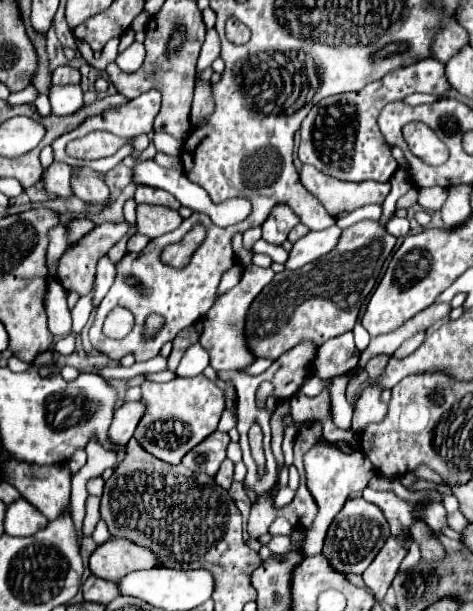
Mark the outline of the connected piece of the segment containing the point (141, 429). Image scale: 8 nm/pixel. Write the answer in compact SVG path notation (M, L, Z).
M203 374L193 378L175 378L165 384L145 380L141 390L141 398L149 408L135 430L135 438L149 454L167 464L179 464L193 446L215 432L225 408L225 392Z

